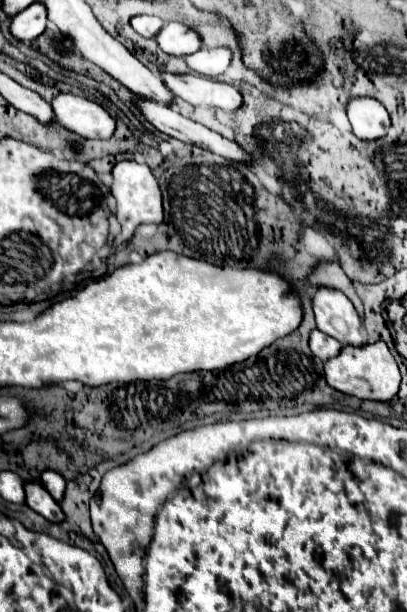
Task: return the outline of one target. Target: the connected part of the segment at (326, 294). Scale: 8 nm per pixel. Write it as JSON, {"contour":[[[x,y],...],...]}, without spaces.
{"contour":[[[318,286],[312,308],[316,314],[316,326],[324,334],[336,338],[342,344],[364,344],[358,312],[344,292],[328,286]]]}

